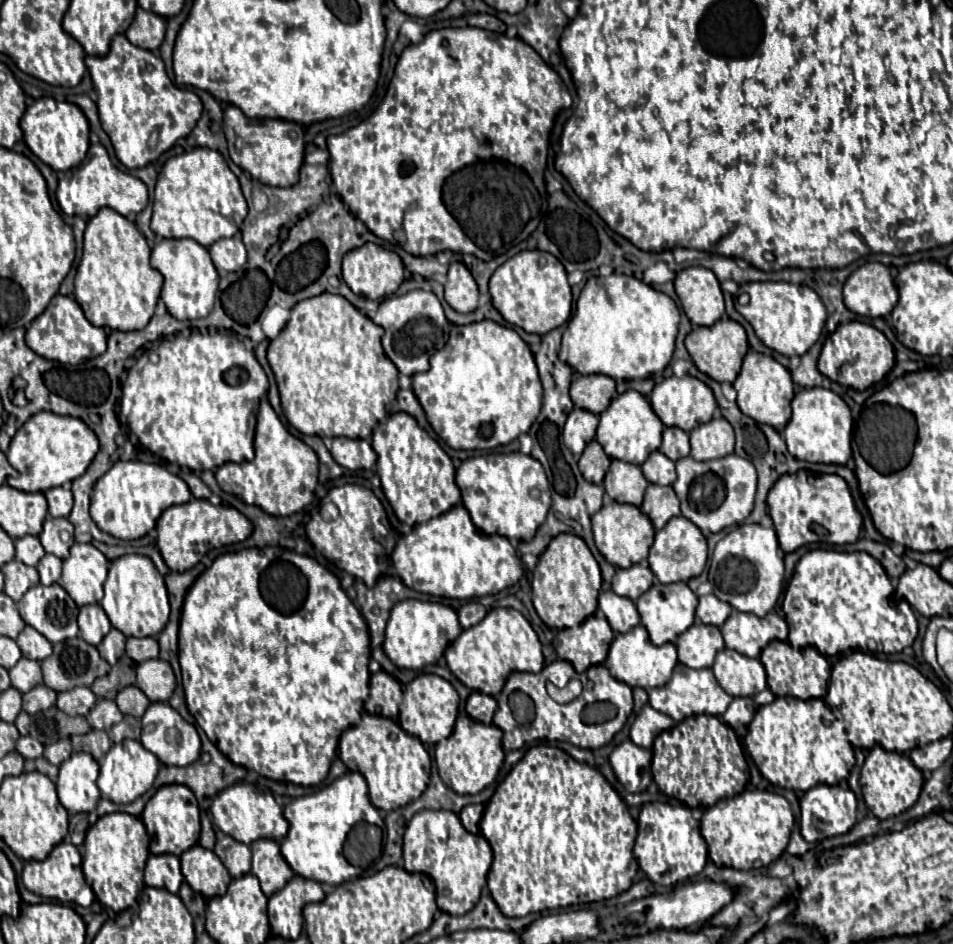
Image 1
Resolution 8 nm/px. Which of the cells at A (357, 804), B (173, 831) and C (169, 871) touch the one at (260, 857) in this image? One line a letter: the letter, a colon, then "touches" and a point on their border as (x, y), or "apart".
A: touches (285, 859)
B: apart
C: apart

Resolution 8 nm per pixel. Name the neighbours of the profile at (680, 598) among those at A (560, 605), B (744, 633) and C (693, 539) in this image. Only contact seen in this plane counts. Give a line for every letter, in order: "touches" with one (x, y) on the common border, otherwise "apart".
A: apart
B: apart
C: touches (670, 582)

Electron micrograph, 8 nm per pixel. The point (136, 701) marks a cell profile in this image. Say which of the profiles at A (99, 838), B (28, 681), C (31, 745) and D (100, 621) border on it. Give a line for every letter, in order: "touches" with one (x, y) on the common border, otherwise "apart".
A: apart
B: apart
C: apart
D: apart

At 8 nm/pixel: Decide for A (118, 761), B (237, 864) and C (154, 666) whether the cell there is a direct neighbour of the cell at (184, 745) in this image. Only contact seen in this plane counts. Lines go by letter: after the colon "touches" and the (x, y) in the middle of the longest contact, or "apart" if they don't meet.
A: touches (151, 752)
B: apart
C: touches (159, 701)

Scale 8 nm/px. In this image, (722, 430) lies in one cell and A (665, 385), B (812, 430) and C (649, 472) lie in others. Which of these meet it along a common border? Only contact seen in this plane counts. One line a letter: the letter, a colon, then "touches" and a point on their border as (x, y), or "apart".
A: touches (703, 423)
B: apart
C: apart

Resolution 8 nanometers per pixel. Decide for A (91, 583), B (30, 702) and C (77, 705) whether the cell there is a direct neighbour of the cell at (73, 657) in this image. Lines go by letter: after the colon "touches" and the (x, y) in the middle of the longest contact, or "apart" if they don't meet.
A: apart
B: touches (49, 687)
C: touches (73, 687)

